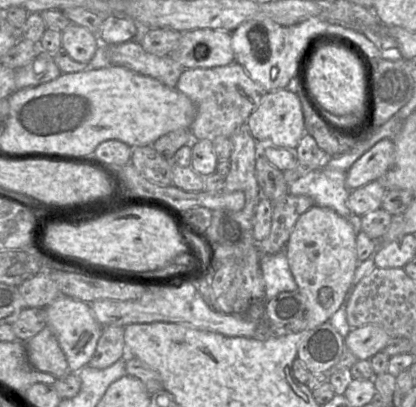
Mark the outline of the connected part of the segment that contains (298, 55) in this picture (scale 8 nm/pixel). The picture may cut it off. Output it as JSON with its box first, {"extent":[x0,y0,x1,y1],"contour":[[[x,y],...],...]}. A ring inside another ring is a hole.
{"extent":[231,17,380,92],"contour":[[[255,17],[242,23],[233,32],[231,32],[232,49],[234,52],[235,61],[243,66],[252,80],[260,84],[267,92],[270,92],[286,88],[293,77],[299,77],[307,48],[314,40],[325,35],[342,34],[347,36],[359,44],[371,59],[379,59],[380,51],[373,44],[373,42],[370,41],[363,33],[348,28],[349,26],[350,25],[338,25],[335,23],[330,23],[319,18],[310,18],[291,26],[281,26],[268,17]],[[273,67],[277,67],[279,70],[275,79],[271,79],[270,76],[270,72]]]}

